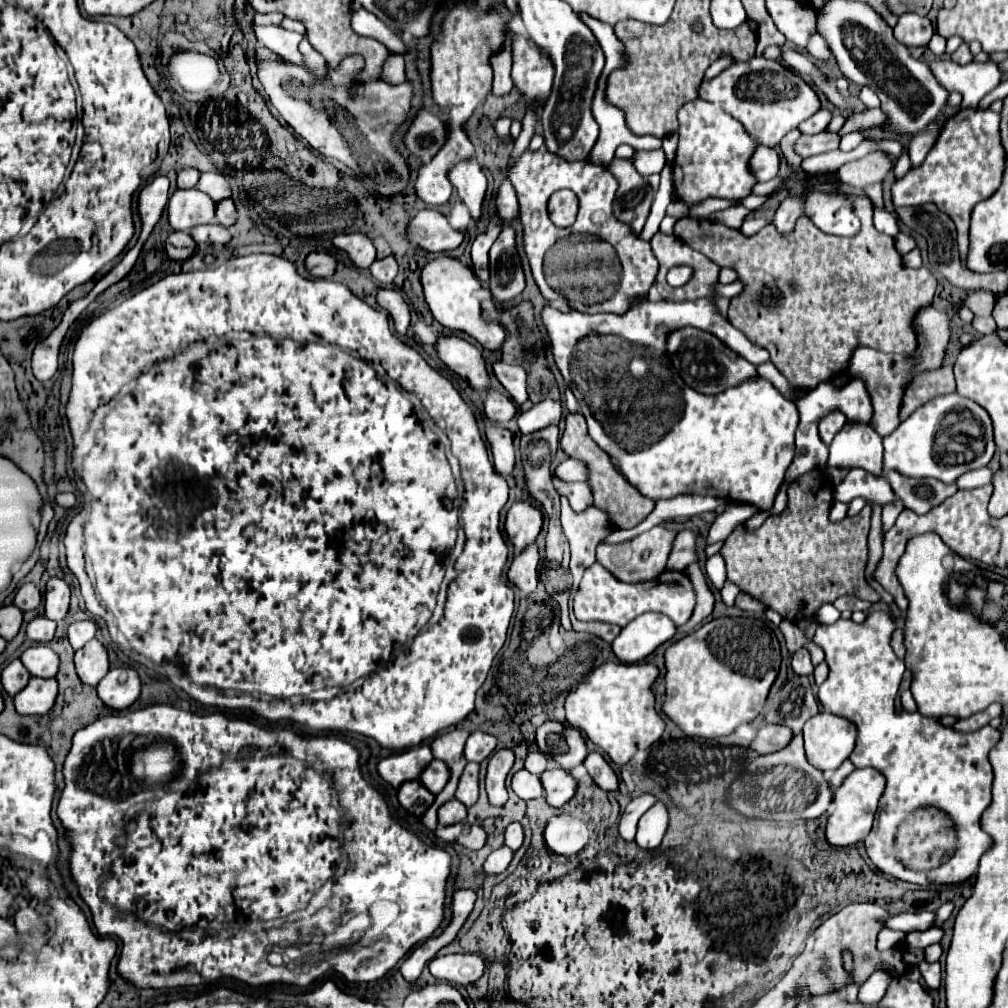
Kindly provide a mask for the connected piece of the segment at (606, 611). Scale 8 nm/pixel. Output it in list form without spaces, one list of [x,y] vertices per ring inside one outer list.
[[[594,563],[586,569],[582,583],[574,597],[574,615],[580,621],[608,621],[614,625],[628,625],[642,613],[654,611],[668,615],[676,625],[686,623],[694,609],[694,591],[688,577],[680,571],[666,571],[660,577],[644,583],[622,583],[616,581],[600,563]]]

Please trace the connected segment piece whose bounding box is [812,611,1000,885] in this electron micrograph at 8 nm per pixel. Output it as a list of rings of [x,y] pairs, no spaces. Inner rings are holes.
[[[882,611],[870,613],[864,623],[838,619],[834,625],[820,625],[812,641],[826,653],[830,673],[818,689],[818,699],[824,711],[842,715],[856,725],[858,739],[850,753],[854,767],[872,767],[886,777],[886,789],[880,797],[872,831],[864,839],[872,863],[880,871],[914,885],[960,883],[976,873],[978,859],[992,841],[980,829],[980,815],[992,799],[992,767],[988,753],[1000,741],[1000,731],[986,725],[974,733],[958,733],[918,711],[902,711],[902,715],[898,715],[894,699],[906,666],[890,647],[892,631],[894,623],[890,615]],[[918,809],[944,811],[954,821],[956,831],[954,853],[942,865],[928,871],[908,869],[894,857],[898,827],[900,823],[914,823]]]

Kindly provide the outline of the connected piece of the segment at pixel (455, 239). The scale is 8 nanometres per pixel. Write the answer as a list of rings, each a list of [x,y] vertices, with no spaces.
[[[422,209],[408,223],[408,241],[434,253],[444,253],[462,243],[462,233],[452,229],[442,213],[436,209]]]

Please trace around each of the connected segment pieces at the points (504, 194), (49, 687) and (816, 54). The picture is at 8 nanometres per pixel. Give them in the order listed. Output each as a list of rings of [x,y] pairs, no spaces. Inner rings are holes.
[[[506,169],[506,177],[502,179],[502,183],[498,187],[498,193],[496,193],[496,213],[498,213],[498,219],[502,223],[510,223],[520,215],[518,197],[516,197],[516,191],[510,183],[508,169]]]
[[[32,677],[30,683],[14,697],[16,711],[20,715],[46,715],[54,705],[58,693],[56,679]]]
[[[814,35],[814,37],[810,39],[808,53],[810,53],[814,59],[818,59],[818,61],[830,61],[830,59],[834,57],[832,51],[828,49],[828,43],[826,43],[820,35]]]

